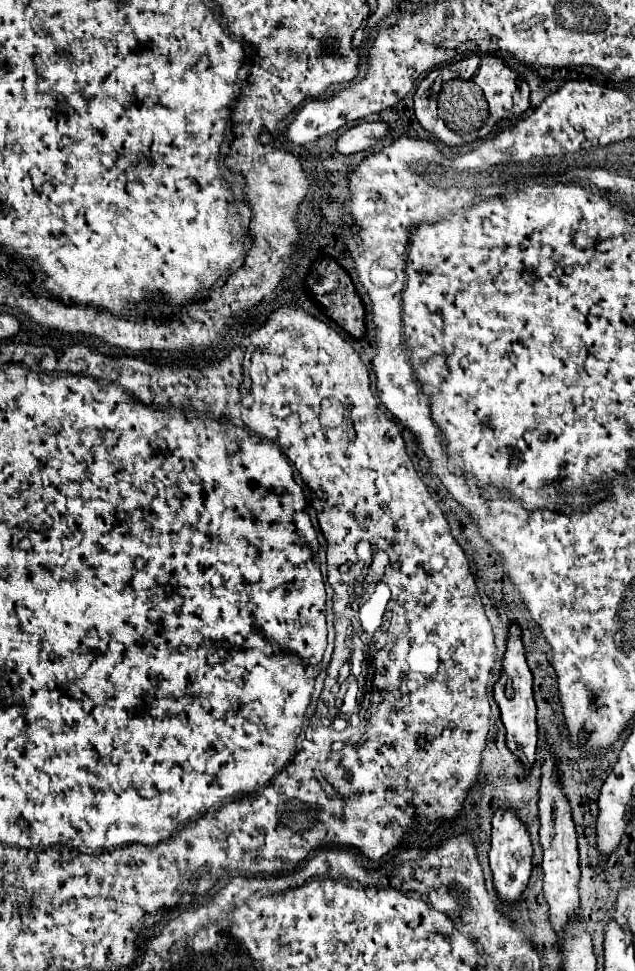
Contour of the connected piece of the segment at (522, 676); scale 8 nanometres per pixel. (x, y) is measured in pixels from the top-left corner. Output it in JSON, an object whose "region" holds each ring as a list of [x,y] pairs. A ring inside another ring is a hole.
{"region":[[[511,623],[509,627],[503,669],[501,669],[499,681],[493,687],[493,693],[501,709],[503,725],[507,729],[507,745],[521,759],[521,763],[529,769],[535,761],[535,751],[537,751],[537,721],[535,721],[535,701],[533,701],[533,673],[525,661],[521,627],[517,623]]]}

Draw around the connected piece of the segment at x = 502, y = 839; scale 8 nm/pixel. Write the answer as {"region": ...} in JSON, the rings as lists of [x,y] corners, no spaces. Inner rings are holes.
{"region":[[[497,809],[491,817],[491,825],[493,825],[493,833],[491,833],[489,861],[491,861],[491,871],[493,871],[493,885],[501,899],[517,901],[523,889],[527,887],[527,881],[531,875],[533,847],[531,847],[529,833],[523,821],[511,809]]]}

